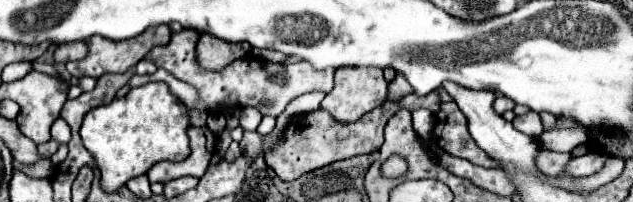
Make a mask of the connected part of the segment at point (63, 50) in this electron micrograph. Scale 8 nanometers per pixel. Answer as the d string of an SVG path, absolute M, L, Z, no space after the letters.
M75 42L75 44L61 44L55 50L55 62L67 63L87 56L87 42Z

